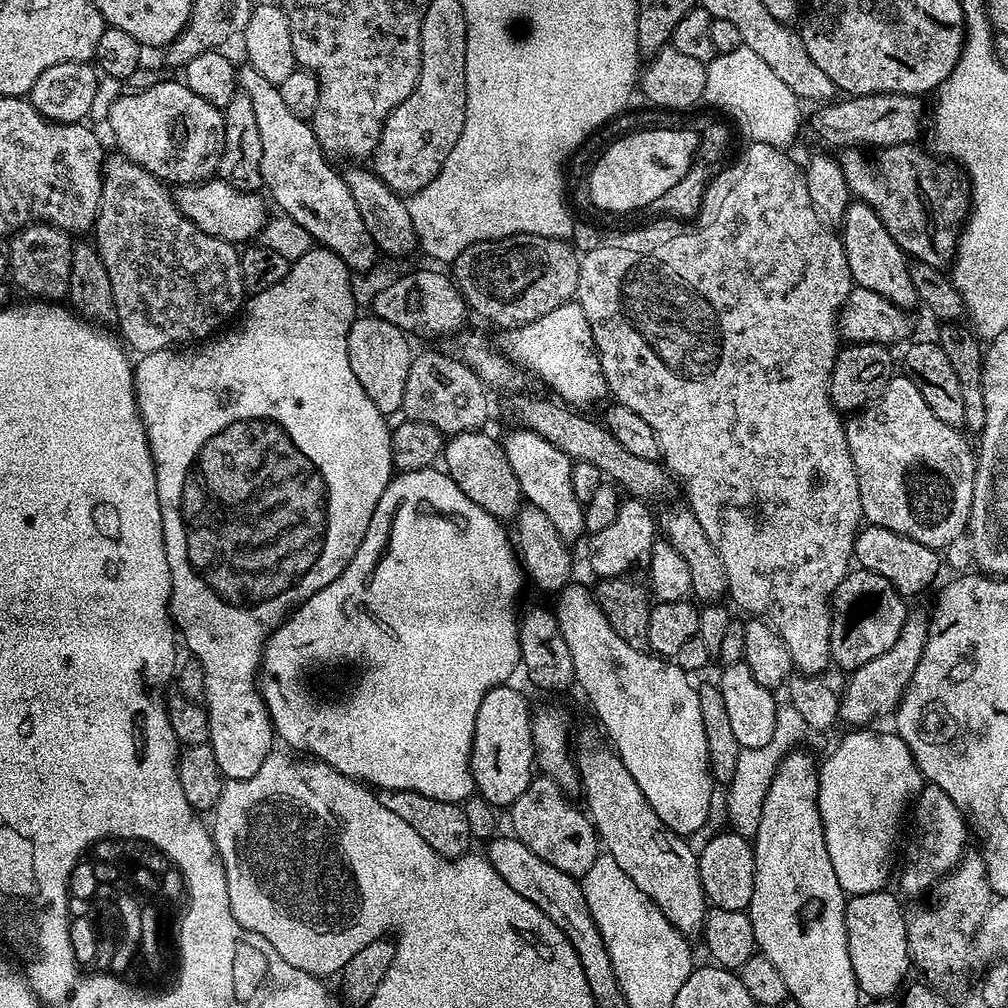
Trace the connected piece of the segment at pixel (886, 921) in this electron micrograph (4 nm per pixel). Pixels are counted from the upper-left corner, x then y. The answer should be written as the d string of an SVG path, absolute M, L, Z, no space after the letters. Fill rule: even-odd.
M885 890L883 892L871 892L870 894L858 894L851 897L844 906L850 966L856 975L857 986L861 993L868 998L888 998L893 995L891 992L897 991L896 993L899 993L905 983L904 975L907 974L908 968L910 972L910 965L912 964L912 959L908 953L906 908L903 908L890 893L891 891Z

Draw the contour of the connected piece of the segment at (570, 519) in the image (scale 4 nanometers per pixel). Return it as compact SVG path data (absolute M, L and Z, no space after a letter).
M512 430L508 437L503 437L502 443L510 470L514 470L514 478L518 478L521 497L546 514L564 541L573 542L579 536L583 537L584 505L574 498L574 486L570 483L574 461L562 454L558 446L546 442L546 438L533 432Z

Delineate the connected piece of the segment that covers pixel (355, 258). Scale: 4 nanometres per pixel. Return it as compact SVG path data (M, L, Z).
M251 64L239 65L236 83L254 105L258 139L262 141L260 173L270 200L272 195L271 203L309 232L319 247L338 254L353 273L370 271L376 264L378 249L370 238L370 230L366 230L366 222L362 222L362 214L358 214L358 206L354 206L354 198L350 198L350 186L346 186L339 171L328 165L329 157L321 150L311 123L290 114L277 84L258 74Z

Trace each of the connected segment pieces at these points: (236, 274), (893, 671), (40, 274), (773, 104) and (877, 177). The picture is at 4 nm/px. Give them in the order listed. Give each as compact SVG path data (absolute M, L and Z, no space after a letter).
M109 155L104 162L102 202L94 225L94 243L106 266L106 274L110 274L110 290L114 290L115 327L120 328L123 343L136 354L203 341L215 333L212 332L215 328L223 329L223 324L236 311L237 315L245 303L241 253L187 220L178 210L173 193L158 177L130 158L115 155Z
M913 607L909 611L906 622L902 626L902 634L898 634L898 642L886 650L886 654L878 654L878 658L870 658L862 666L851 669L846 683L839 693L840 715L839 723L852 724L848 726L872 726L879 716L895 713L900 699L908 689L914 670L918 666L918 658L922 658L922 650L926 650L928 641L929 613Z
M33 222L11 233L8 240L10 262L8 276L22 291L25 297L40 302L60 302L67 297L70 282L70 262L72 261L73 237L52 224Z
M739 48L730 54L717 54L711 62L706 65L706 90L704 91L704 100L712 103L714 107L721 108L732 118L741 118L744 124L744 134L746 140L753 144L769 144L775 148L787 149L788 143L796 136L796 131L801 131L802 116L800 120L801 101L796 99L796 95L754 54L754 50L749 48Z
M915 143L899 144L898 146L890 146L889 148L882 148L879 150L865 150L863 147L857 146L855 148L846 148L839 153L838 161L842 168L842 174L845 175L846 182L851 195L857 201L866 206L870 206L874 210L874 214L878 214L878 218L882 218L882 226L886 226L886 230L890 230L890 238L894 238L894 242L898 242L898 246L905 254L911 257L912 260L921 260L930 266L944 270L949 267L956 259L956 242L960 239L962 225L967 221L968 213L970 211L970 185L968 177L955 163L949 162L931 151L916 148Z

